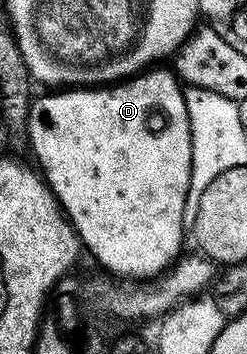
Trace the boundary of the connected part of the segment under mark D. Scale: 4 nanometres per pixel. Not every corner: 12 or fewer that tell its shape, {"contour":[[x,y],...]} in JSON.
{"contour":[[172,69],[34,97],[36,165],[102,271],[182,257]]}

